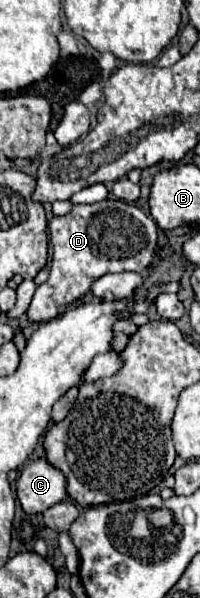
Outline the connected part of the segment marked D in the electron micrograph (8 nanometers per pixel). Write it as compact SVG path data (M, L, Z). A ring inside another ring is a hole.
M107 198L95 204L75 204L69 214L55 216L49 222L49 234L53 244L51 274L33 294L27 308L29 322L47 322L61 316L69 304L87 296L93 282L103 274L147 270L155 258L159 228L141 208L123 200Z

